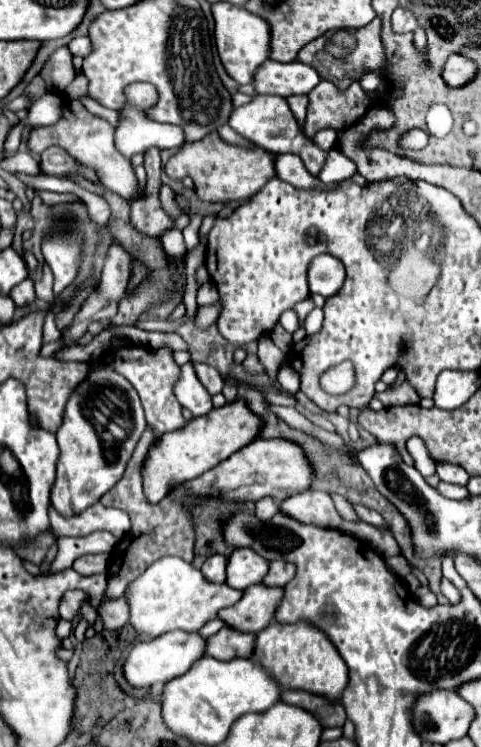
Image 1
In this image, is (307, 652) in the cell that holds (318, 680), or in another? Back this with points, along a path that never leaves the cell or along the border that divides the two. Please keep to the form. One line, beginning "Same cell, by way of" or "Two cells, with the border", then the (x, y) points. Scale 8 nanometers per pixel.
Same cell, by way of (304, 665)

